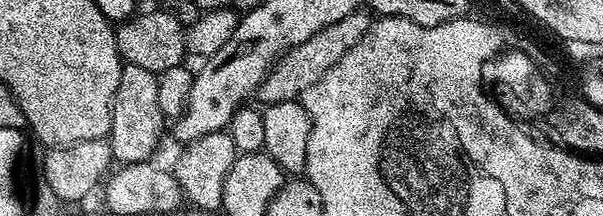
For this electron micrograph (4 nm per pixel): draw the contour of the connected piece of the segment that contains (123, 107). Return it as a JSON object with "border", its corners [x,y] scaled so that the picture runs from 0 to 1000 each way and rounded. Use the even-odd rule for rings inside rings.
{"border":[[[207,292],[201,315],[197,394],[187,435],[187,519],[184,523],[184,597],[179,616],[181,685],[187,694],[187,731],[196,759],[239,755],[255,731],[254,694],[267,644],[267,602],[277,588],[277,556],[264,505],[264,421],[260,347],[244,319],[231,319],[231,301]]]}

